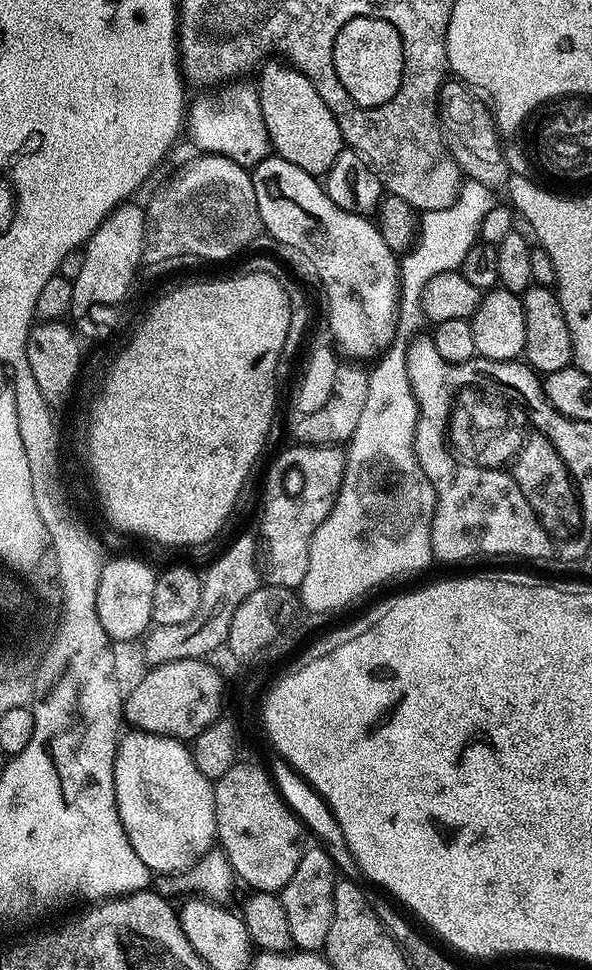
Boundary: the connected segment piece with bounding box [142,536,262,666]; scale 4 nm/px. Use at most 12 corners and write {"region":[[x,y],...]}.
{"region":[[240,536],[203,569],[190,622],[149,627],[145,665],[211,657],[261,587],[258,544]]}

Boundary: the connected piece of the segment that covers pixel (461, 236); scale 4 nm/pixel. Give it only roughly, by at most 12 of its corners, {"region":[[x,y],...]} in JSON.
{"region":[[465,179],[423,213],[400,265],[401,333],[422,324],[420,295],[478,242],[494,192]]}

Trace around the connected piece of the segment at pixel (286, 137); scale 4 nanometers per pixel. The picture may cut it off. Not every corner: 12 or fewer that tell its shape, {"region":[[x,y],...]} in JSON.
{"region":[[284,62],[259,69],[271,151],[327,177],[344,135],[322,94]]}

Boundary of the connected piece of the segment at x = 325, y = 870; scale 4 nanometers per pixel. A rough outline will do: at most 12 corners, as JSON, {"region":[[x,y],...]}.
{"region":[[305,847],[278,893],[293,945],[319,953],[334,914],[338,869]]}

